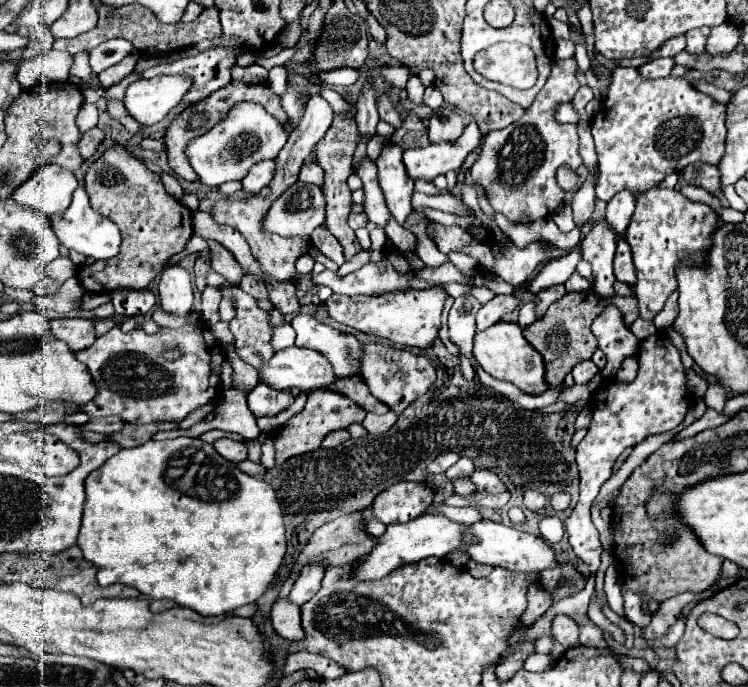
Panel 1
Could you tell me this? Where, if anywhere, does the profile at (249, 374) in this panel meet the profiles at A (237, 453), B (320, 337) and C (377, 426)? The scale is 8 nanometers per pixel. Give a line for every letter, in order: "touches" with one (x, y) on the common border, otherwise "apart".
A: apart
B: apart
C: apart

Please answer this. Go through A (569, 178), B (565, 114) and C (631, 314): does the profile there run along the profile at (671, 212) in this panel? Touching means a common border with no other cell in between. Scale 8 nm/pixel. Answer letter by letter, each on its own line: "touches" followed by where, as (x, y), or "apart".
A: apart
B: apart
C: touches (637, 305)

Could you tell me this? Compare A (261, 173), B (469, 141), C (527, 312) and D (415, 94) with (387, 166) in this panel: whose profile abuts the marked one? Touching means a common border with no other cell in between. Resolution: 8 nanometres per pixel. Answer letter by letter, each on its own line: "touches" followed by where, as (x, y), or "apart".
A: apart
B: touches (405, 167)
C: apart
D: apart

